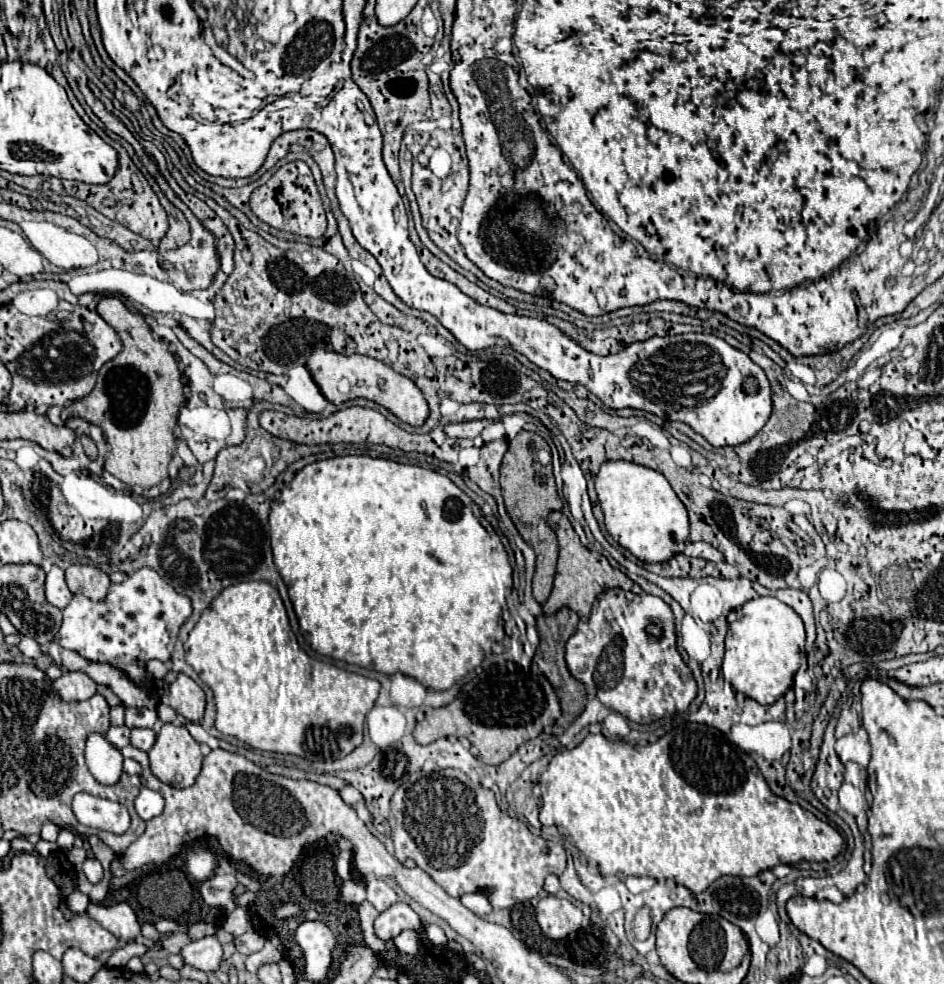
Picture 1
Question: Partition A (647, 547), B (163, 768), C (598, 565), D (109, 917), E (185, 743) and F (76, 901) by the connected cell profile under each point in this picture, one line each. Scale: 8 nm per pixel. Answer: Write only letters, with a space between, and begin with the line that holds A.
A
B E
C
D
F

